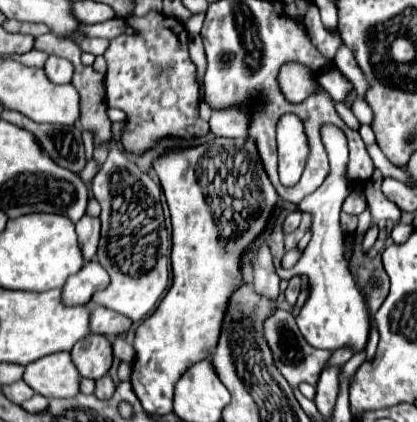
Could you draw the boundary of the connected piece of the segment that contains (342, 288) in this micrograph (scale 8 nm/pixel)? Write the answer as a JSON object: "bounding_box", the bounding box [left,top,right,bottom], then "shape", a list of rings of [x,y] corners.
{"bounding_box":[275,123,372,353],"shape":[[[330,123],[322,125],[320,135],[322,135],[322,143],[326,147],[326,153],[328,153],[328,159],[332,165],[332,173],[314,193],[310,193],[308,197],[304,197],[298,203],[300,211],[312,215],[312,227],[310,227],[312,239],[310,239],[308,247],[304,249],[302,257],[298,259],[296,267],[291,269],[279,268],[275,271],[281,280],[287,280],[287,276],[290,274],[308,275],[310,297],[308,297],[306,305],[302,307],[296,323],[300,327],[300,333],[304,335],[304,339],[312,347],[330,349],[330,351],[350,347],[352,353],[360,353],[366,349],[368,335],[372,329],[372,317],[370,317],[370,311],[366,307],[364,295],[356,287],[356,283],[350,275],[348,263],[344,259],[344,233],[342,233],[340,221],[338,221],[340,219],[340,207],[352,191],[350,181],[346,179],[348,141],[346,141],[344,131],[338,129],[336,125],[330,125]]]}

